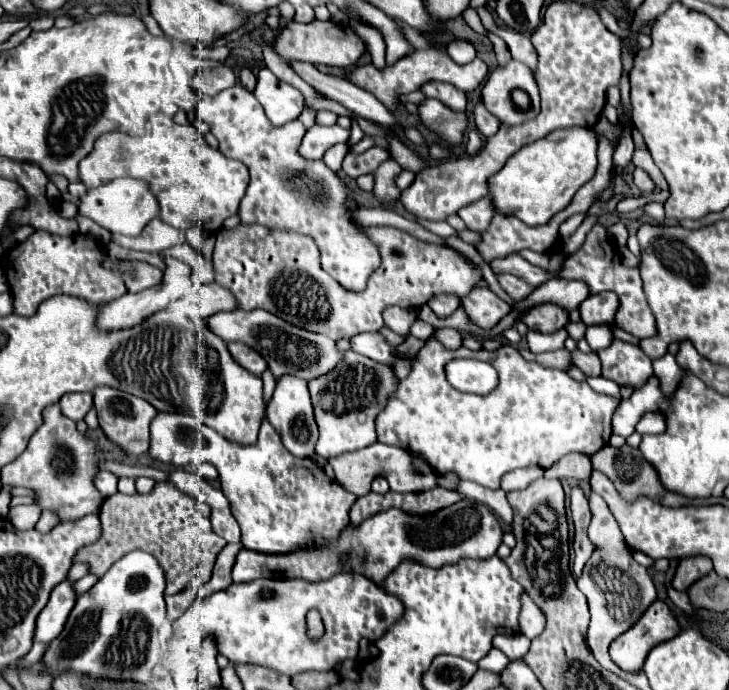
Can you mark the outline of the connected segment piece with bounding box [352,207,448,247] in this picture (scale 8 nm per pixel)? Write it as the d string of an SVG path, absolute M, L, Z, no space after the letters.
M360 207L352 213L353 220L364 226L391 226L404 230L413 236L420 238L426 242L432 242L441 246L448 245L444 239L426 230L423 226L418 224L414 219L406 219L396 213L394 210L382 207L365 208Z

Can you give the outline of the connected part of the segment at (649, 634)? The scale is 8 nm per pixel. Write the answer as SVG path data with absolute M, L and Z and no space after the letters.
M656 598L654 604L650 604L650 610L646 610L630 630L620 634L610 644L610 658L622 670L640 670L652 646L674 638L678 632L680 624L674 618L672 610L666 602Z

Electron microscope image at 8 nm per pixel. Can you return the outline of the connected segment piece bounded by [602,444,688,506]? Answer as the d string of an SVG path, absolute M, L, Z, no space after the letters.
M624 444L622 448L612 448L612 446L602 448L602 472L614 482L614 486L618 486L618 492L624 498L632 500L636 496L652 496L656 502L666 504L666 506L684 506L688 502L688 496L670 492L660 482L660 474L656 472L656 468L642 456L642 452L638 448L632 448L628 444Z

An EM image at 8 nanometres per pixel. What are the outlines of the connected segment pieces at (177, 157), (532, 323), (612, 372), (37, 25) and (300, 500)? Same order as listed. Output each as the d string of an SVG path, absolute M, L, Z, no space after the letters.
M156 114L156 118L152 118L148 122L146 134L142 138L130 138L122 132L104 134L102 138L98 138L92 154L88 154L80 162L80 180L86 184L86 188L96 188L96 186L102 186L116 178L144 180L160 204L160 218L164 222L172 224L174 228L186 230L190 226L190 222L208 224L212 220L214 232L218 232L222 228L222 222L226 218L230 218L232 214L238 212L240 200L244 198L246 186L248 186L248 170L246 170L246 166L242 166L242 162L230 160L220 150L210 148L206 144L206 140L202 138L202 134L198 134L198 130L192 124L180 126L164 114Z
M544 302L540 306L534 306L526 316L524 322L530 330L538 330L538 332L556 332L560 328L564 328L568 324L568 310L558 306L558 304L550 304Z
M614 338L608 348L600 350L598 356L602 360L602 376L620 386L638 388L652 372L652 360L642 354L638 346L618 338Z
M38 16L30 20L32 30L50 30L54 26L54 16Z
M160 412L150 430L150 456L154 460L186 466L198 458L198 464L214 464L222 492L230 502L232 516L242 530L242 546L248 550L290 554L306 550L316 540L338 540L340 532L348 526L348 512L358 496L328 478L312 458L292 456L268 420L262 424L258 442L250 446L226 440L192 414Z

